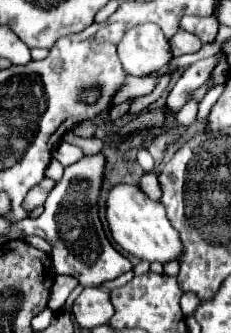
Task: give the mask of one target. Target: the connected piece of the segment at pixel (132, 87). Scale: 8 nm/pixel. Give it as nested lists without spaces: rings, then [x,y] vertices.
[[[161,71],[161,73],[151,75],[151,77],[147,77],[147,79],[137,79],[137,77],[131,77],[131,75],[129,75],[129,77],[127,77],[127,85],[119,89],[119,95],[117,95],[117,103],[115,103],[115,105],[123,103],[123,101],[129,99],[129,97],[149,95],[149,93],[153,91],[153,87],[157,85],[157,81],[161,79],[161,75],[165,75],[165,73]]]

